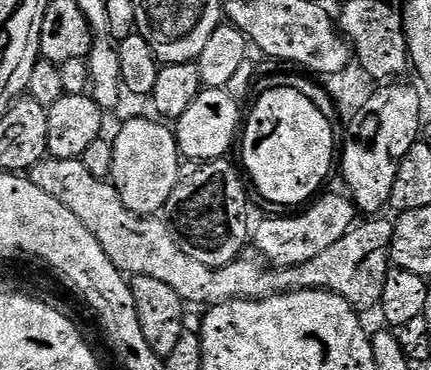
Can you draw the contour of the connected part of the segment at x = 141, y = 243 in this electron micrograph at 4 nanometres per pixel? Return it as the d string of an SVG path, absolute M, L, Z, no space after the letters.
M47 157L30 168L28 177L33 183L40 185L40 189L52 193L52 197L63 200L67 209L80 217L82 224L101 241L102 248L106 250L111 261L127 276L156 277L158 281L172 285L187 304L217 305L231 303L234 299L267 299L273 295L283 295L286 291L331 291L347 299L355 309L374 307L378 302L379 304L383 302L387 279L392 270L390 246L394 240L394 223L391 220L382 219L383 217L367 218L365 220L367 223L362 221L351 227L346 236L334 245L330 245L324 253L294 267L276 267L266 261L257 263L254 259L246 259L247 257L234 259L223 267L209 267L200 265L200 261L196 261L196 257L190 255L189 250L180 242L175 228L167 220L166 224L162 217L136 214L124 202L121 192L113 182L105 183L104 180L97 179L82 162L81 158Z

